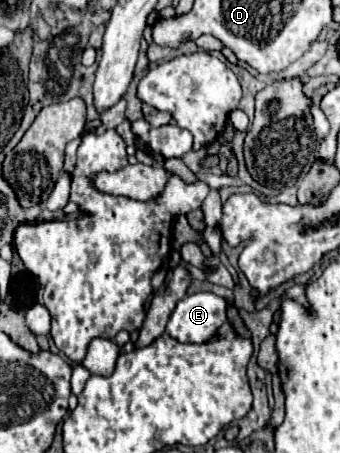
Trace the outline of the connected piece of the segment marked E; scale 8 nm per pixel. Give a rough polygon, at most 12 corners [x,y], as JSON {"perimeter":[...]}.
{"perimeter":[[212,292],[184,296],[166,326],[178,342],[208,342],[226,318]]}

